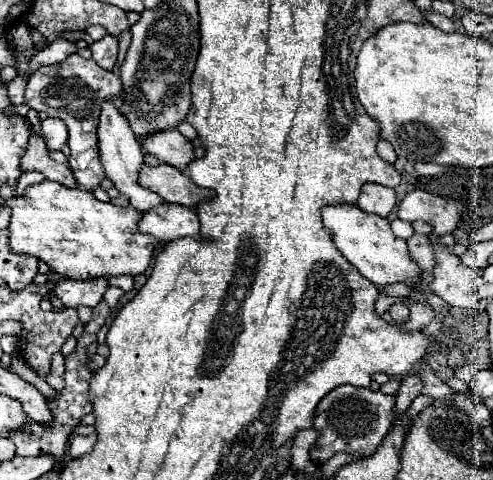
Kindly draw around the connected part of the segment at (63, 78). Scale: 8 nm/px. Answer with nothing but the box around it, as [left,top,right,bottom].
[25,55,121,191]

